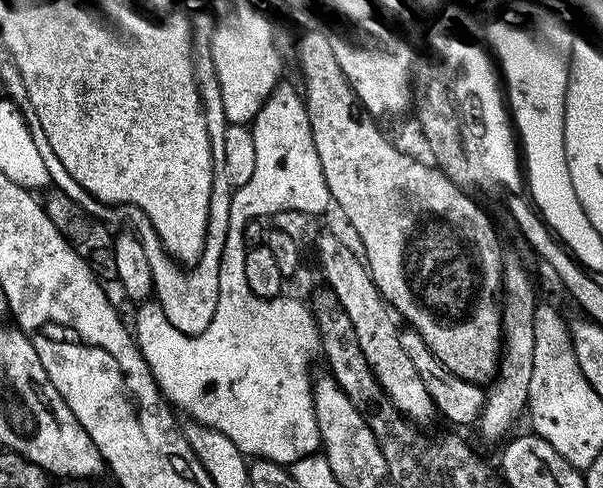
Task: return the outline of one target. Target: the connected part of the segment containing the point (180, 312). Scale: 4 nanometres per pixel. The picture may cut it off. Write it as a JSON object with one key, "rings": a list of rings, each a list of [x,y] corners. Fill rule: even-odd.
{"rings":[[[202,52],[194,59],[194,71],[196,72],[196,80],[198,81],[198,95],[202,97],[202,107],[204,108],[204,118],[208,124],[208,140],[212,148],[212,160],[214,161],[215,173],[214,183],[212,184],[212,194],[210,196],[210,215],[208,216],[208,228],[206,229],[206,239],[204,240],[204,248],[202,254],[198,257],[198,261],[189,267],[190,274],[185,274],[183,267],[179,265],[175,259],[167,254],[162,247],[162,241],[158,239],[158,234],[154,227],[146,224],[143,230],[140,230],[140,237],[146,255],[148,256],[148,264],[152,264],[152,280],[154,281],[154,294],[159,306],[162,307],[164,316],[172,324],[172,328],[176,328],[185,334],[199,334],[204,332],[204,328],[208,328],[208,324],[212,320],[212,316],[216,312],[216,300],[218,299],[218,277],[220,276],[220,268],[222,267],[222,253],[224,252],[224,244],[228,236],[228,228],[230,227],[230,217],[228,216],[228,208],[230,207],[230,195],[232,187],[228,176],[224,176],[221,170],[224,168],[224,128],[227,126],[226,113],[224,112],[224,96],[220,96],[220,80],[216,76],[216,64],[209,52]]]}

